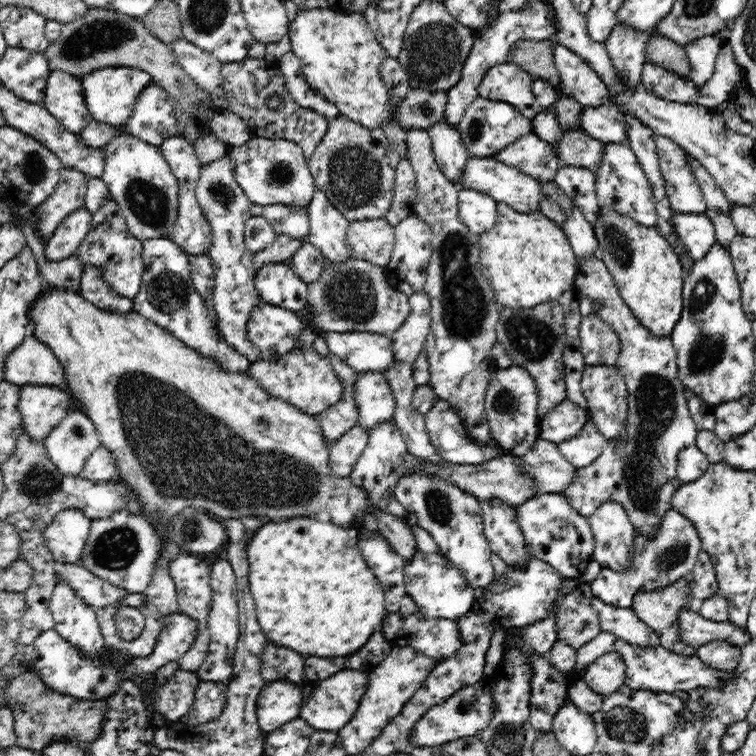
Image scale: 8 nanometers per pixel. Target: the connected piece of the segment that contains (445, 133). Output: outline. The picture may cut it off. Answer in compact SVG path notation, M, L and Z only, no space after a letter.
M442 118L431 126L429 134L433 155L442 174L457 188L462 188L460 176L462 176L462 170L466 168L470 154L459 131Z

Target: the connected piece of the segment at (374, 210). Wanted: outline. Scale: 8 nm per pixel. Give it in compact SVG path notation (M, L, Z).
M341 114L329 120L325 135L315 146L312 156L307 158L307 163L316 189L324 192L330 203L342 213L342 217L352 223L365 219L385 219L393 202L395 170L398 162L406 158L407 131L397 123L397 118L393 118L393 114L388 122L374 129L366 128Z

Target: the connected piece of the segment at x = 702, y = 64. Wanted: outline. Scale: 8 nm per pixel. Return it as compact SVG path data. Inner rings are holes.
M722 29L716 34L697 38L696 41L684 45L691 66L689 76L696 85L702 86L712 78L718 52L722 48L722 42L727 40L729 29Z

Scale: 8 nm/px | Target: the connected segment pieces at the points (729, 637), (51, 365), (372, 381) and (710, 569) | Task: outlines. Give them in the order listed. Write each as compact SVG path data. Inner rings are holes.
M690 606L682 608L678 614L680 638L686 645L697 649L712 640L732 642L742 648L751 641L749 630L738 627L730 621L713 621L703 617L699 612L692 611Z
M30 333L6 356L4 376L6 381L21 387L33 384L66 389L67 386L62 363L53 350Z
M358 373L354 400L358 405L358 425L367 431L380 422L393 420L396 401L383 373Z
M701 550L690 574L690 591L692 591L692 596L705 601L716 595L718 589L719 584L712 559L707 552Z

